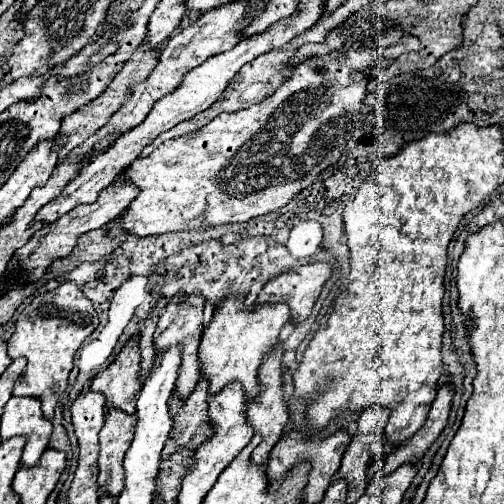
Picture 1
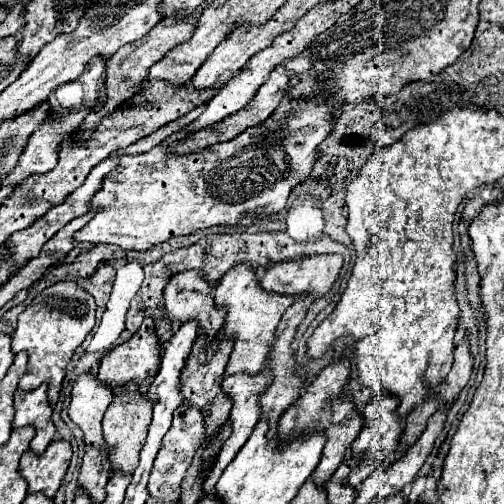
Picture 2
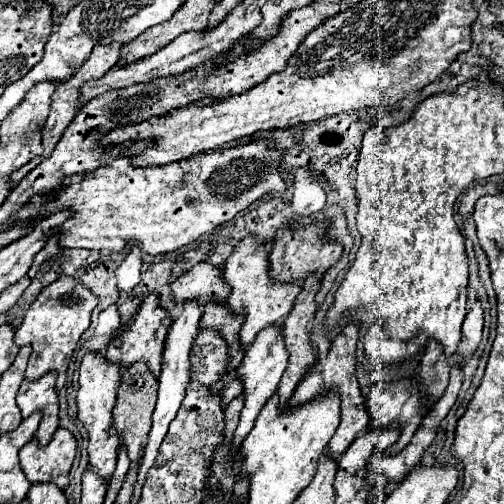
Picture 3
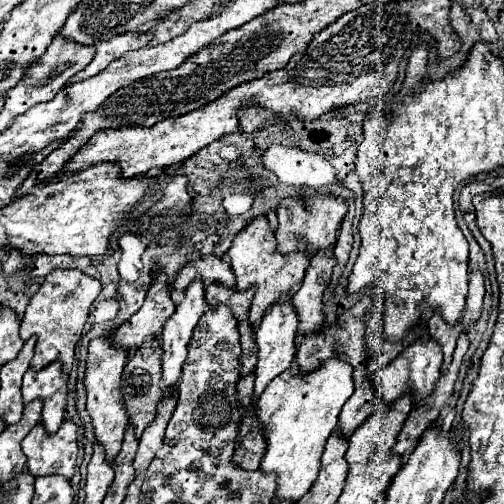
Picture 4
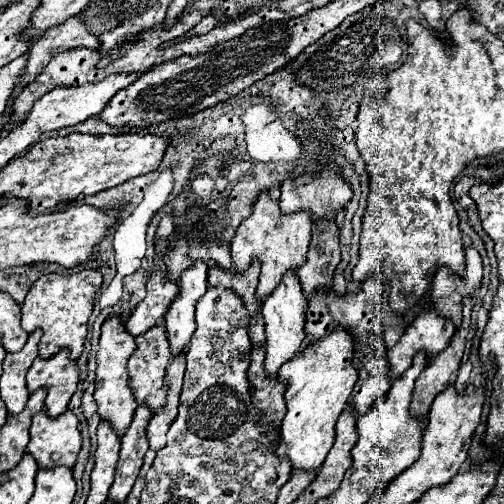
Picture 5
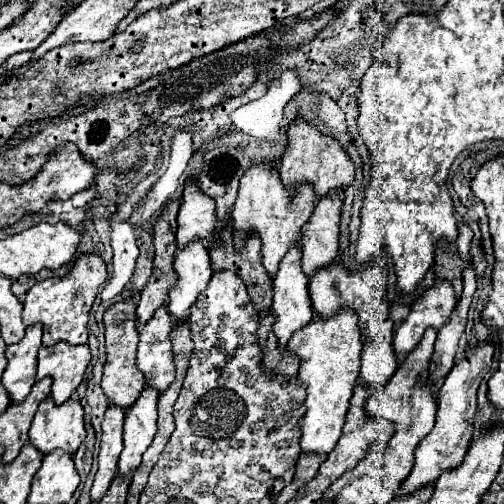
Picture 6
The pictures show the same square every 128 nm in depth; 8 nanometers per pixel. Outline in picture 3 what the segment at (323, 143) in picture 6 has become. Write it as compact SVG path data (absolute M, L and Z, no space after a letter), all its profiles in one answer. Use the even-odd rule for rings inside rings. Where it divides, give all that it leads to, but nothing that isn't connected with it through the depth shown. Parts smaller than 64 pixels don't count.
M318 222L318 224L312 224L312 226L306 226L306 228L300 228L300 230L294 230L294 232L282 232L280 228L280 236L276 238L274 242L274 248L270 252L270 278L276 280L276 282L282 282L282 284L302 284L302 280L308 276L308 274L318 274L322 276L326 270L330 270L342 256L344 248L336 242L330 242L324 238L324 224Z

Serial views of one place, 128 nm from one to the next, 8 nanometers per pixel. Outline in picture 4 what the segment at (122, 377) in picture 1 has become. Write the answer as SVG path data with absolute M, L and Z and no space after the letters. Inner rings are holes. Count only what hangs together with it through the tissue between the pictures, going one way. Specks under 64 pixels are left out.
M154 270L152 274L154 274L154 280L142 308L114 332L114 338L112 338L114 348L126 348L126 350L140 348L144 338L148 336L158 338L162 334L166 320L172 316L176 306L170 300L166 276L160 274L158 270Z

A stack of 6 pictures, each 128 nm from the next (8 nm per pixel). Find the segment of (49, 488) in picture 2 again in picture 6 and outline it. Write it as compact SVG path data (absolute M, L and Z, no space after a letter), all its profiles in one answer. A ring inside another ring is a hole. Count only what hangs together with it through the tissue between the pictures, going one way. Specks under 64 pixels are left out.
M46 398L38 406L32 420L30 442L42 454L50 454L54 450L76 454L82 440L86 438L82 416L84 410L78 400L68 400L62 406L56 406L50 398Z

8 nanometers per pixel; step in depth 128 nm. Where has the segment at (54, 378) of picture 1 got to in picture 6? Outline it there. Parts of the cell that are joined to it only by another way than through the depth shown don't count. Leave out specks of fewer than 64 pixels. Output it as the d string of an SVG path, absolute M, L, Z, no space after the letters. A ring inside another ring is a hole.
M84 254L76 260L74 268L64 278L46 278L42 282L36 282L24 300L22 310L22 322L26 326L32 326L40 322L44 326L42 346L52 346L58 342L68 344L86 344L88 342L88 318L90 308L94 304L94 298L98 294L98 288L106 282L106 264L102 258L94 254Z

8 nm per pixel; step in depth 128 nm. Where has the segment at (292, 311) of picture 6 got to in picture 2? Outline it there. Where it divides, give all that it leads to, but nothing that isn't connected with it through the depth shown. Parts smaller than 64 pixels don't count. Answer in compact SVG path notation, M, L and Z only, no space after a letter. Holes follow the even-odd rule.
M262 370L260 374L256 374L256 376L248 376L248 374L242 374L242 372L240 372L240 374L236 374L236 376L228 376L228 378L222 380L222 392L232 400L232 410L230 410L232 434L230 434L230 438L224 442L224 446L222 446L222 450L220 450L220 456L216 456L214 466L210 468L208 476L204 478L200 498L206 498L206 496L212 492L212 488L216 486L216 480L222 476L224 468L230 464L230 460L234 460L236 452L246 444L248 436L252 434L254 426L258 424L258 420L260 420L260 410L256 408L256 394L260 392L260 388L264 388L264 380L268 380L268 372L264 372L264 370Z

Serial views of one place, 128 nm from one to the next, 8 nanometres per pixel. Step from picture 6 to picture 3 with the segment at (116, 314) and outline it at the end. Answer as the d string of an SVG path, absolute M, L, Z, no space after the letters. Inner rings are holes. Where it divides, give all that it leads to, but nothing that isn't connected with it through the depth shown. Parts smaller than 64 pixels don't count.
M88 352L82 358L80 364L80 388L76 394L76 404L78 404L78 420L84 424L84 428L90 434L90 444L88 444L88 468L94 474L100 474L104 482L112 478L114 466L116 466L116 456L118 456L118 436L116 430L112 428L112 408L116 402L116 390L120 382L120 368L116 364L108 364L102 354Z

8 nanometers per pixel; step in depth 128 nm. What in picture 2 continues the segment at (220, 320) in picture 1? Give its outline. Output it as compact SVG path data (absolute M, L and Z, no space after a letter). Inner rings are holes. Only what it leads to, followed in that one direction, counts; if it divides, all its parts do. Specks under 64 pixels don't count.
M240 264L224 274L224 278L218 282L216 292L214 292L216 308L226 310L226 318L224 318L224 326L222 326L224 338L232 338L232 342L234 342L232 354L230 354L226 370L224 370L224 378L238 374L238 372L246 372L250 376L262 372L268 344L276 336L276 326L278 326L282 314L286 312L286 308L292 306L294 300L296 300L294 296L266 294L258 284L256 274L246 264Z

